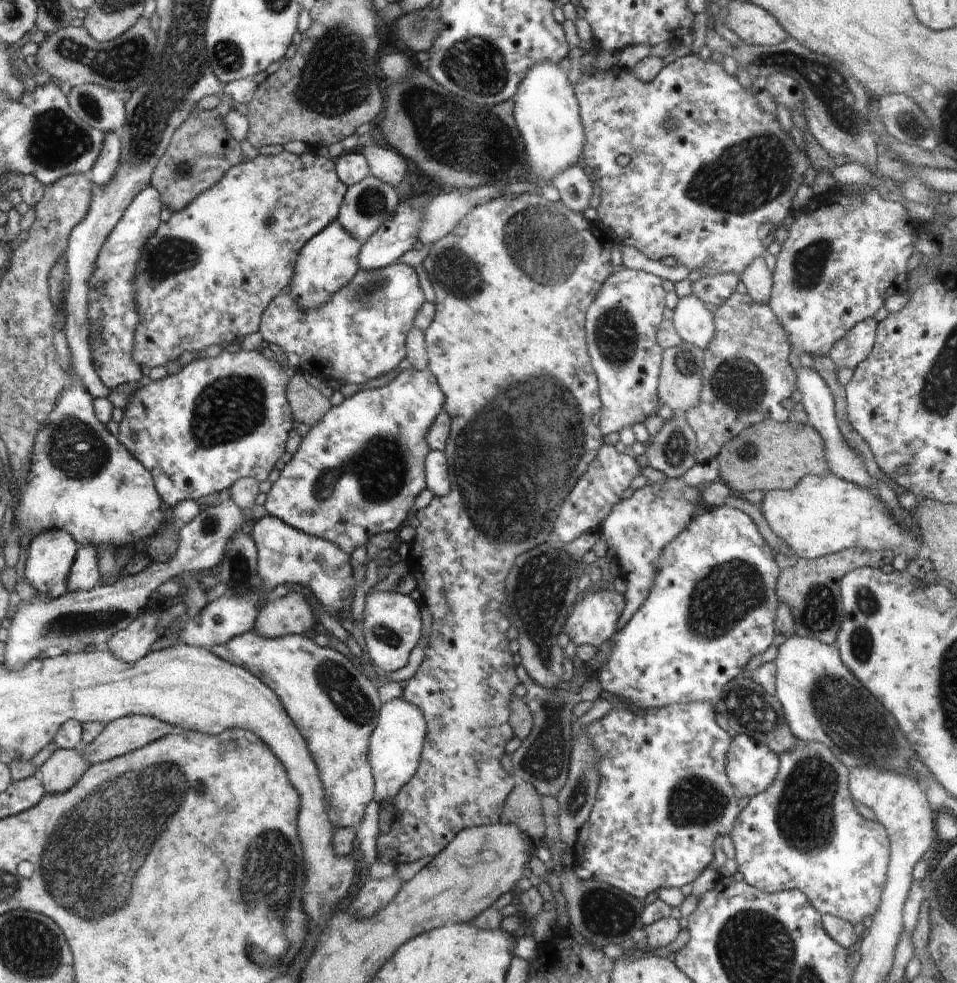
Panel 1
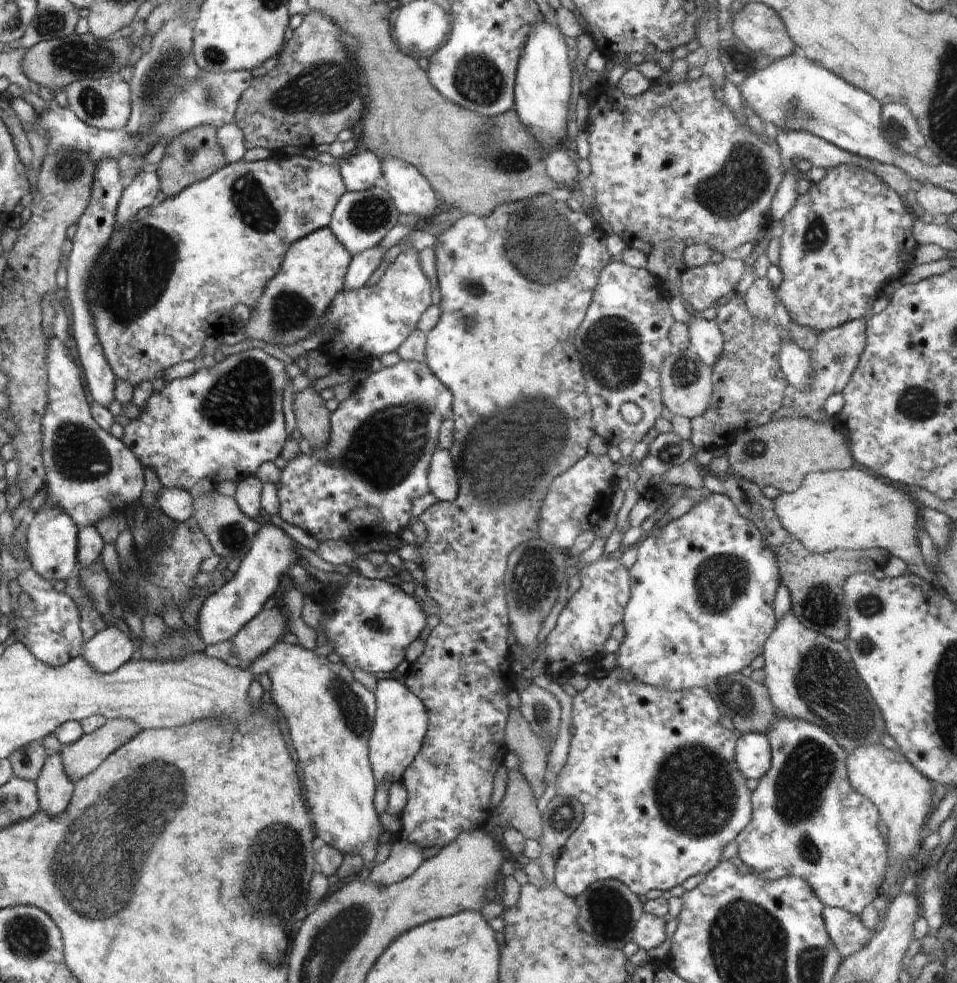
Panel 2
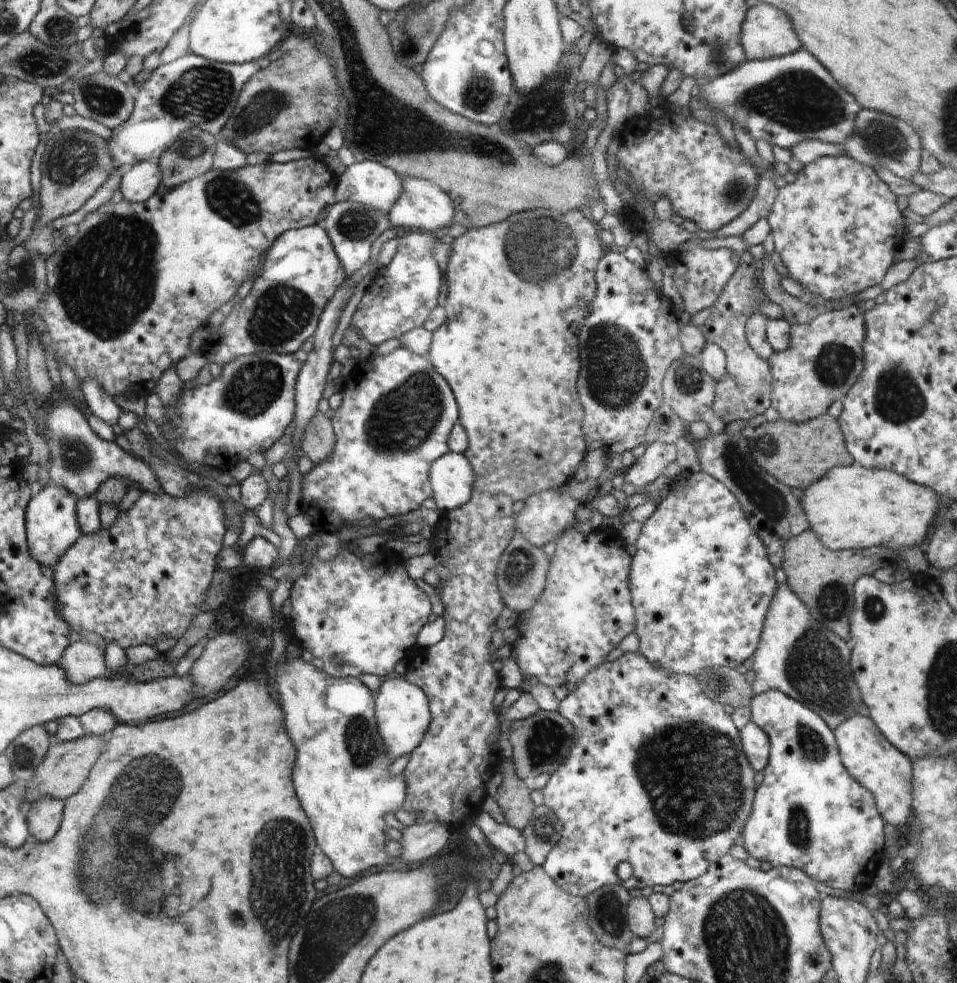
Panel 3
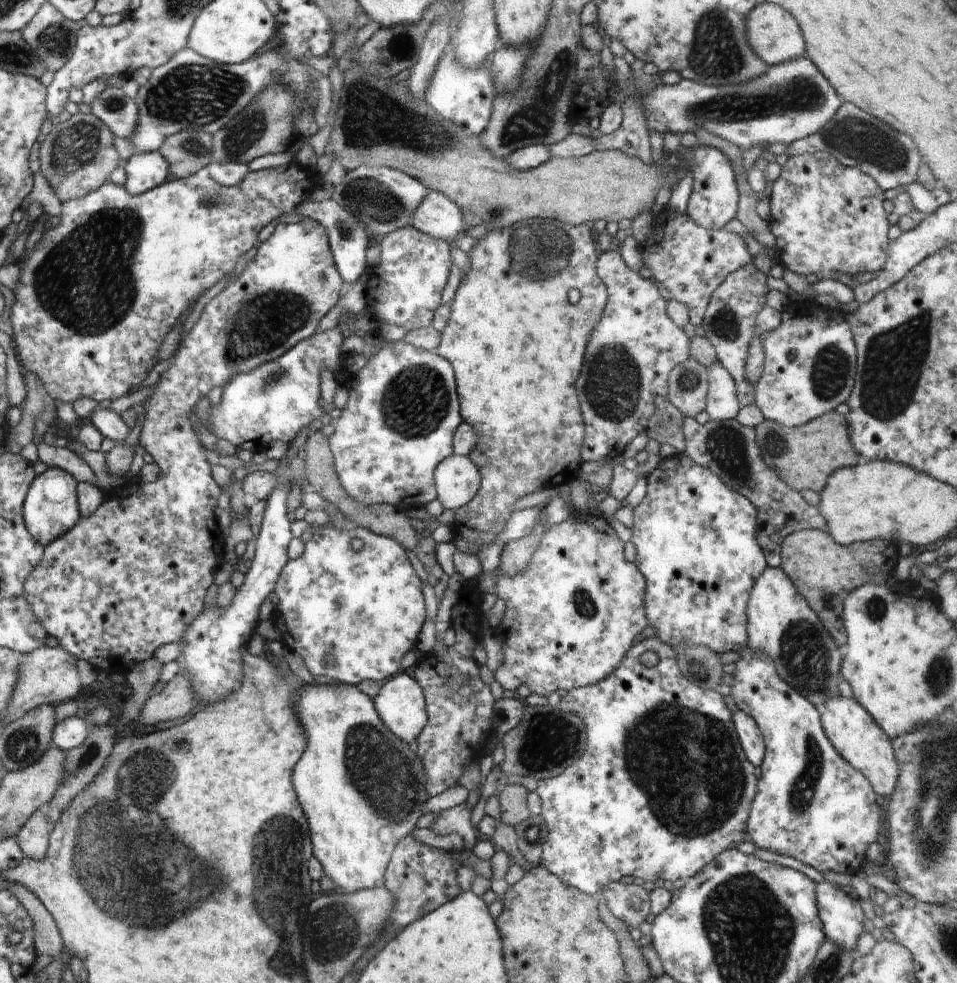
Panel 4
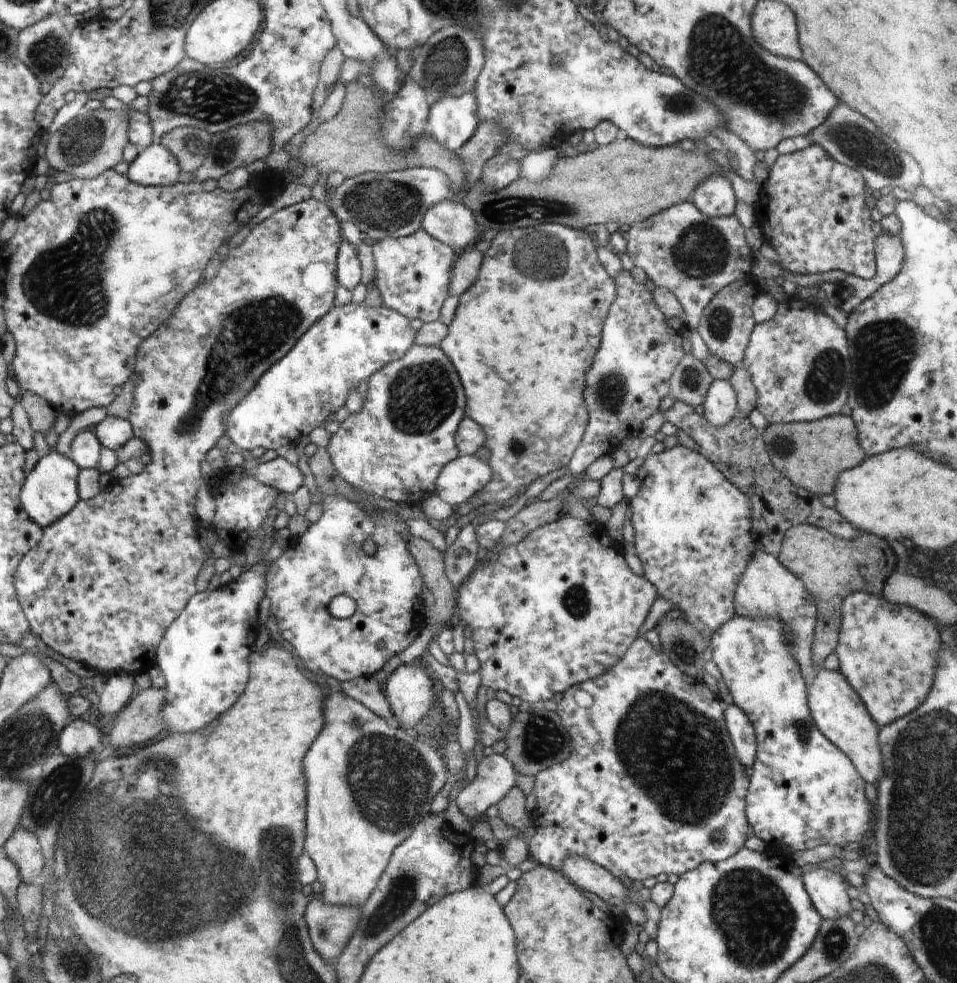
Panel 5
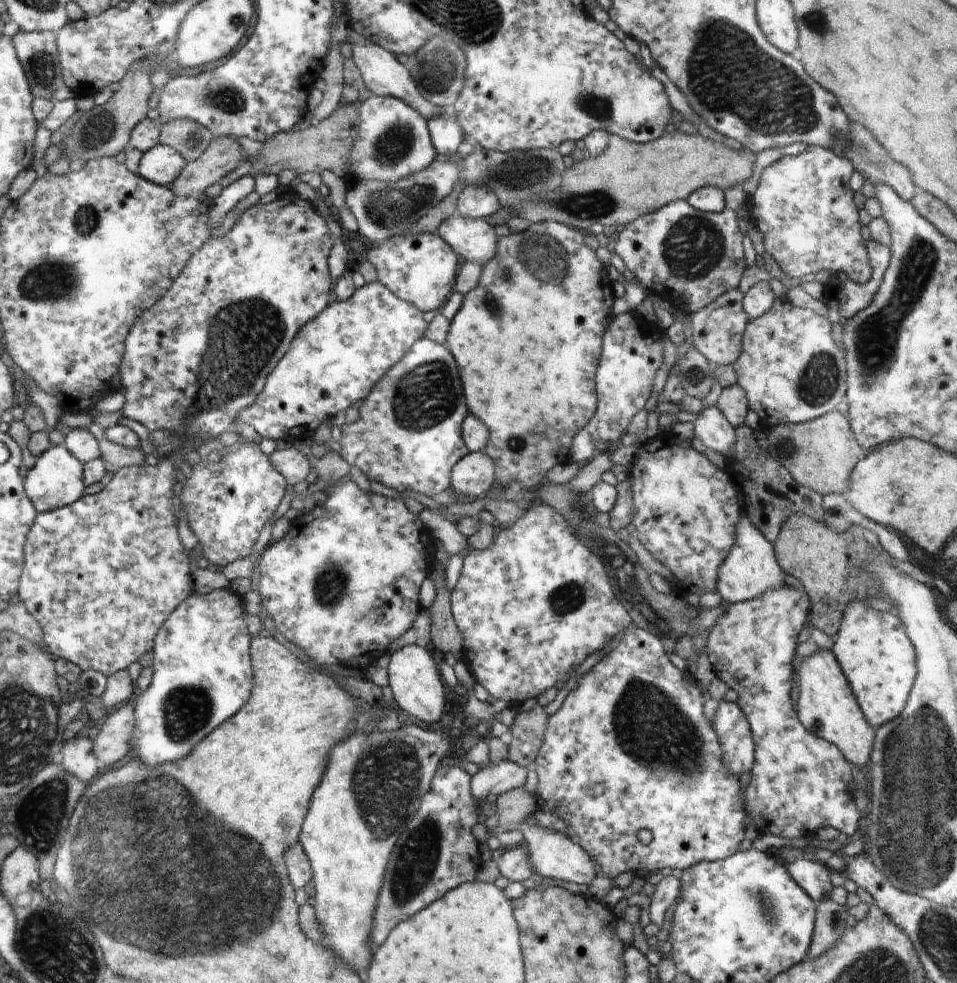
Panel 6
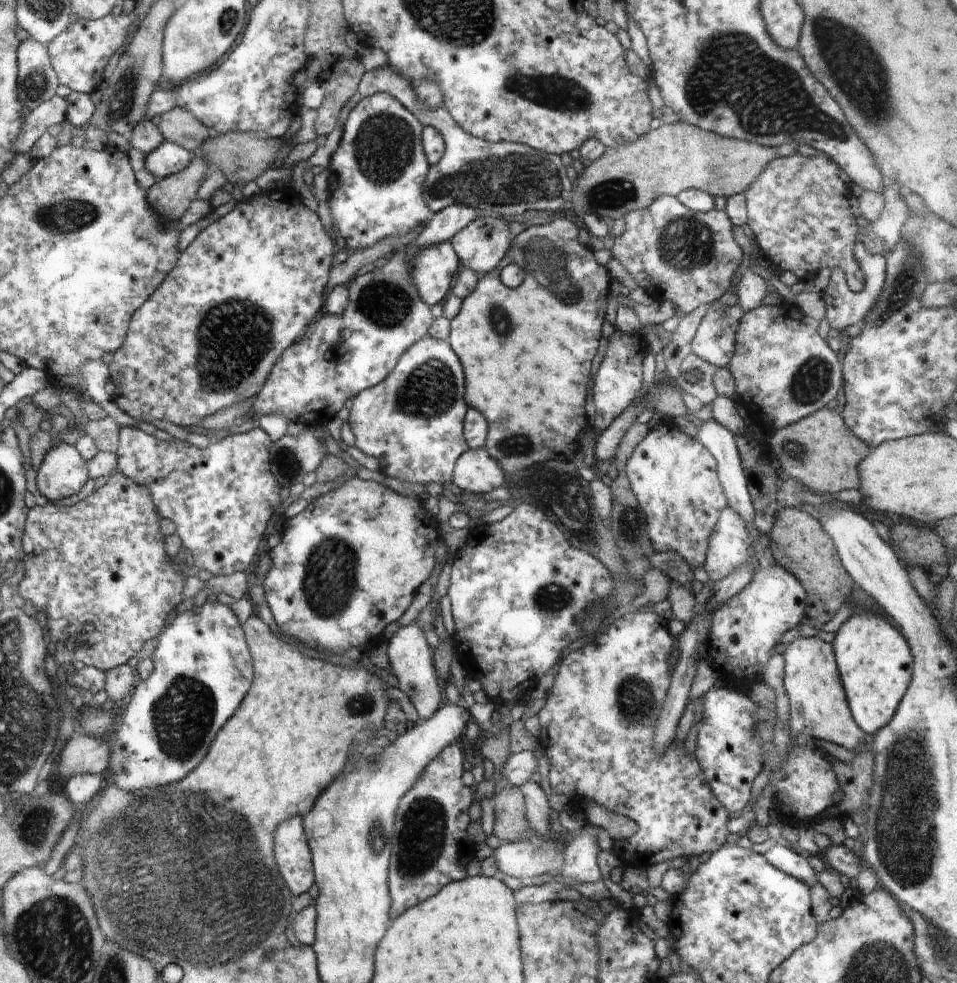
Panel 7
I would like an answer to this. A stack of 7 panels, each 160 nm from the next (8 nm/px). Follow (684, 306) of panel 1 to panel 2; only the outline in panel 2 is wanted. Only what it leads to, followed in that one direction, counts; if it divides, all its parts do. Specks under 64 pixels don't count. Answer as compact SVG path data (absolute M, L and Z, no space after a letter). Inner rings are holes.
M691 316L687 324L690 350L693 350L702 362L712 366L723 349L723 336L715 319L706 320L700 316Z

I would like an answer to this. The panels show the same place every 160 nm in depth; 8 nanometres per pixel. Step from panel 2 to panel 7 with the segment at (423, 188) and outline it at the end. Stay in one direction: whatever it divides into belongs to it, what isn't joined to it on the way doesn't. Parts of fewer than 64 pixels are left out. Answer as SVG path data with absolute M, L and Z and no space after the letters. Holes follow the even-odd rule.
M481 215L468 226L459 230L449 241L458 255L461 268L466 267L482 276L501 266L503 256L511 247L511 238L514 237L508 228L509 223L504 222L500 216Z

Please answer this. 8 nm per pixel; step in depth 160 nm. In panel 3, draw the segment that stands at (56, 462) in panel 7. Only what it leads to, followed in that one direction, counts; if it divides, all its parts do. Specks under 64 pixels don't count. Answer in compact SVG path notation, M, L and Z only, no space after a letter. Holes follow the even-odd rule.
M52 482L44 488L37 487L31 503L27 506L26 522L31 555L46 567L54 567L82 537L82 528L78 522L78 500Z

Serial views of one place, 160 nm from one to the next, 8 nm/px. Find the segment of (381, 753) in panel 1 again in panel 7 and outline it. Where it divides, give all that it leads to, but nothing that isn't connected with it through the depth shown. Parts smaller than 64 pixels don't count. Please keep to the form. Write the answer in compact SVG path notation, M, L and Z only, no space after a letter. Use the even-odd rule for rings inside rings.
M417 622L399 629L389 639L388 660L398 679L398 688L411 700L420 719L430 718L440 708L441 680L433 664L434 652Z

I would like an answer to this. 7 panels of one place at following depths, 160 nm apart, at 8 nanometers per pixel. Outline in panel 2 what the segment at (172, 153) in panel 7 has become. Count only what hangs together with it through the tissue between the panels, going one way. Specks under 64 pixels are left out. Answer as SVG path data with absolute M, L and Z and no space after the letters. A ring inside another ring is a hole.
M147 169L140 172L128 186L124 186L117 209L117 220L134 219L140 210L154 207L158 194L158 175Z

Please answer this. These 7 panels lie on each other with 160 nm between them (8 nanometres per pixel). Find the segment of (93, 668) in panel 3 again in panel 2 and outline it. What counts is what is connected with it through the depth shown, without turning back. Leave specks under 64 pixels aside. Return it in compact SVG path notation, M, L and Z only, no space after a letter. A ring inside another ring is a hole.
M113 626L96 631L83 647L84 653L80 656L103 674L121 669L134 654L132 638Z

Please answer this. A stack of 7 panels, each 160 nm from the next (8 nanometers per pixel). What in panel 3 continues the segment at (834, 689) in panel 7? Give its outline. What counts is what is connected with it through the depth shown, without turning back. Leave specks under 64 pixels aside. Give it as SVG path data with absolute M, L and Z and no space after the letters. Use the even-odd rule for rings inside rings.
M862 715L845 719L834 731L839 756L846 771L864 786L875 799L883 820L895 826L906 827L912 817L912 764L878 731L871 718Z

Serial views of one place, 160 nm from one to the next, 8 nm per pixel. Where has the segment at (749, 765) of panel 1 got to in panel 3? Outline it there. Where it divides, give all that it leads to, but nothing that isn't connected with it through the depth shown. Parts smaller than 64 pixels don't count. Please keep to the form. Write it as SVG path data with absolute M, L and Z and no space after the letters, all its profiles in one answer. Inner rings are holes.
M750 722L739 730L741 746L754 773L764 771L769 760L769 739L756 724Z

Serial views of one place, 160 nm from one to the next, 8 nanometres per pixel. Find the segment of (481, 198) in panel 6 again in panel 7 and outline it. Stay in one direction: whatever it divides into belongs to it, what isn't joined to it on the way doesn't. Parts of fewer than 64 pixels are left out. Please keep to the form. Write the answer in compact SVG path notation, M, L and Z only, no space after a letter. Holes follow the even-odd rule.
M460 203L447 206L426 221L421 233L408 247L389 256L385 266L376 267L372 272L353 278L351 283L348 283L349 299L344 312L339 315L324 314L310 324L304 336L282 354L278 364L271 370L263 389L251 400L251 415L255 420L258 421L262 414L272 414L280 410L288 416L289 422L299 421L306 428L312 429L313 426L322 424L326 426L328 422L332 422L332 418L340 414L340 410L344 410L344 406L350 407L358 393L386 380L403 354L415 342L427 336L427 330L434 319L430 313L430 306L422 301L412 278L412 264L416 256L428 245L449 241L459 230L481 215L483 214L479 209Z

